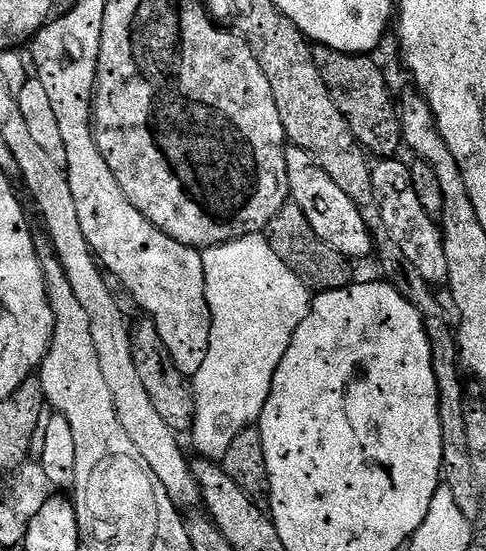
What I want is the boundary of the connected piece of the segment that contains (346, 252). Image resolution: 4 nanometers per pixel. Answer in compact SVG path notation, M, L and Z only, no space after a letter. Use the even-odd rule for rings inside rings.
M286 144L285 158L291 201L299 205L311 227L315 229L315 234L319 235L319 239L345 258L372 258L375 253L373 236L369 234L369 228L363 223L363 215L355 207L355 203L351 203L347 194L340 187L335 187L331 175L327 175L327 171L323 171L323 167L319 167L315 159L311 159L307 151L303 151L303 147Z

